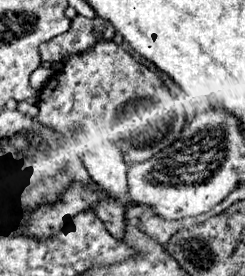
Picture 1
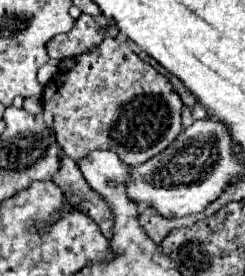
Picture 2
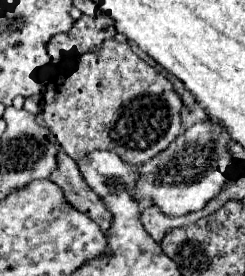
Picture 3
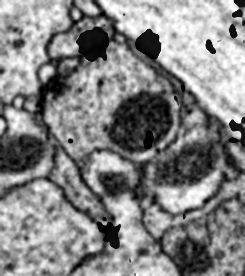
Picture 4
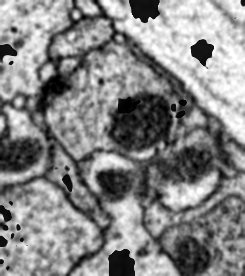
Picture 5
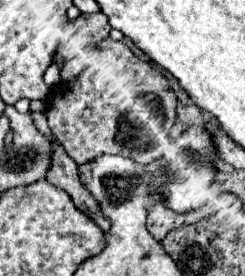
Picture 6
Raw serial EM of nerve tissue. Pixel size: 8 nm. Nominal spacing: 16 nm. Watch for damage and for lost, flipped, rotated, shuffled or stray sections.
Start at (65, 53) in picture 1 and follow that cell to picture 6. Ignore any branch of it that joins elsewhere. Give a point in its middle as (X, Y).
(87, 31)

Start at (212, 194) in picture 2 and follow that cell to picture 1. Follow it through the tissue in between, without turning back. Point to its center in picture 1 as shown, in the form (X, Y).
(195, 173)

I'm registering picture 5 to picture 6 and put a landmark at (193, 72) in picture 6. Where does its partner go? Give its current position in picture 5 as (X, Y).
(196, 76)

